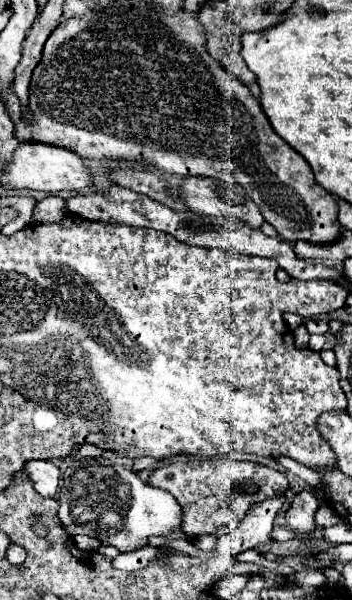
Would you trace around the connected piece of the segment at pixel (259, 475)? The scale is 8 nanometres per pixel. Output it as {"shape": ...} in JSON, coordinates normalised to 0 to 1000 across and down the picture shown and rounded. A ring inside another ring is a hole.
{"shape":[[[605,763],[469,773],[423,793],[423,807],[491,823],[491,830],[509,837],[520,850],[514,880],[531,890],[582,893],[605,890],[616,880],[685,867],[713,840],[741,837],[781,823],[804,823],[815,817],[821,800],[804,787],[730,770]]]}

